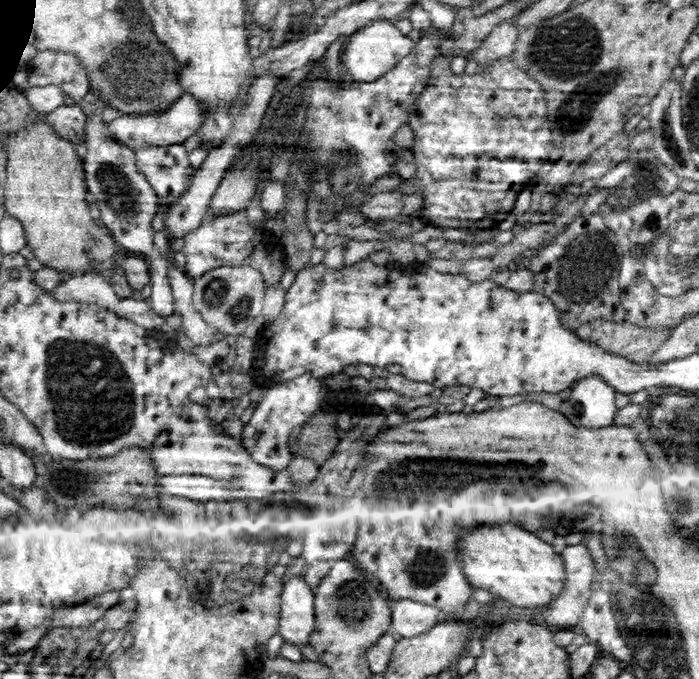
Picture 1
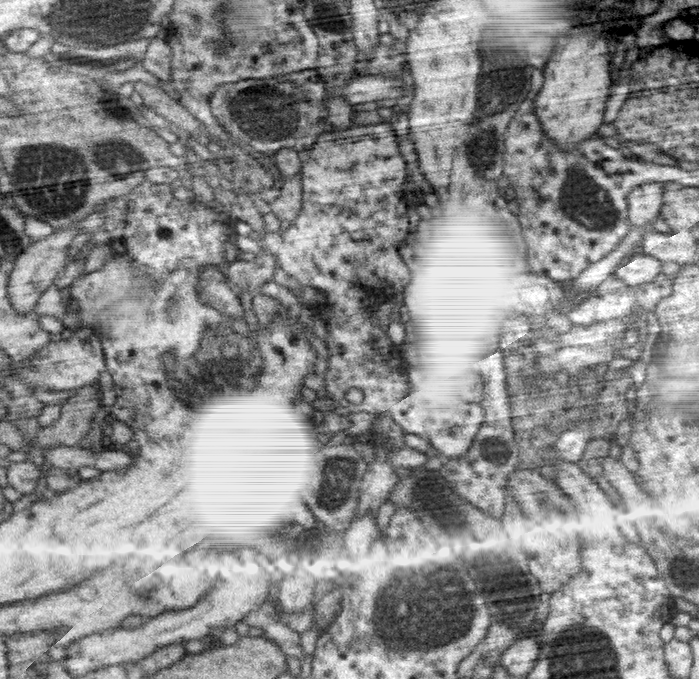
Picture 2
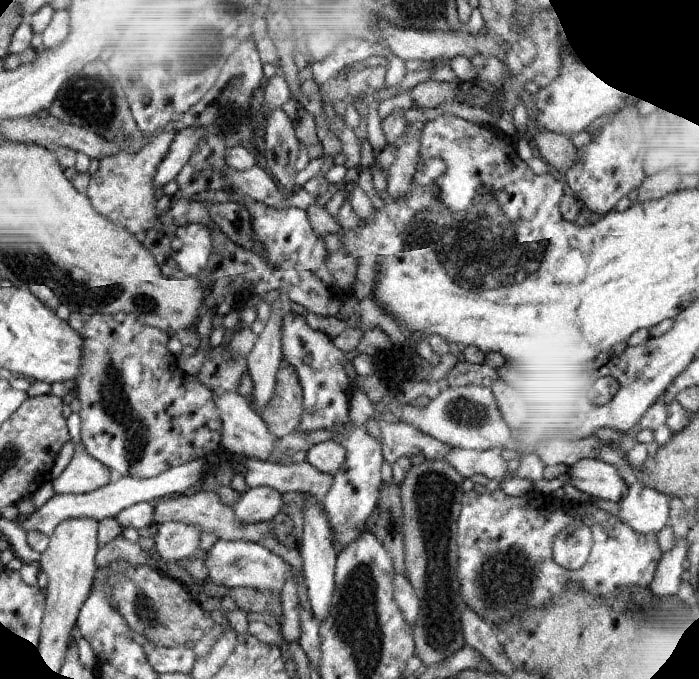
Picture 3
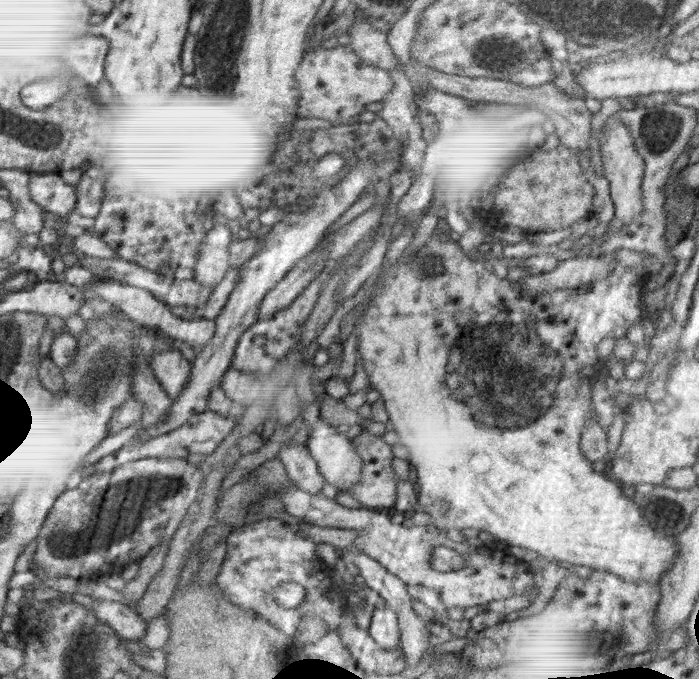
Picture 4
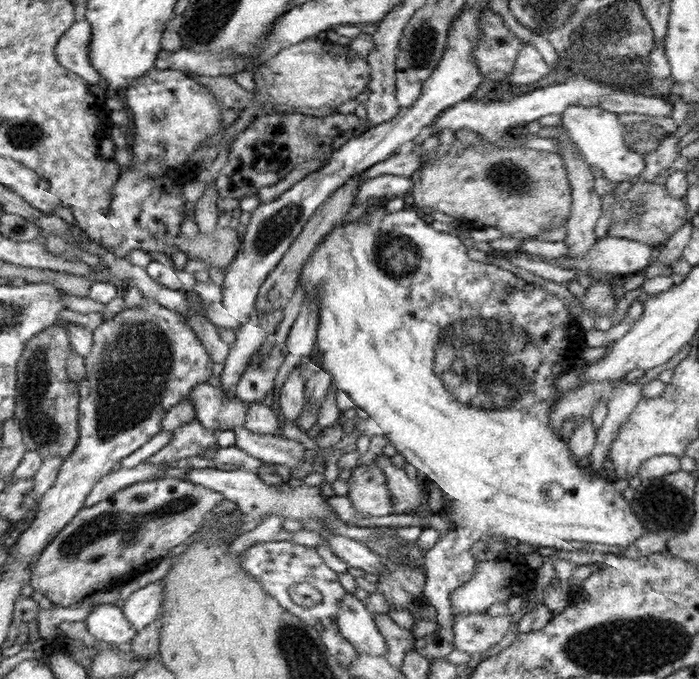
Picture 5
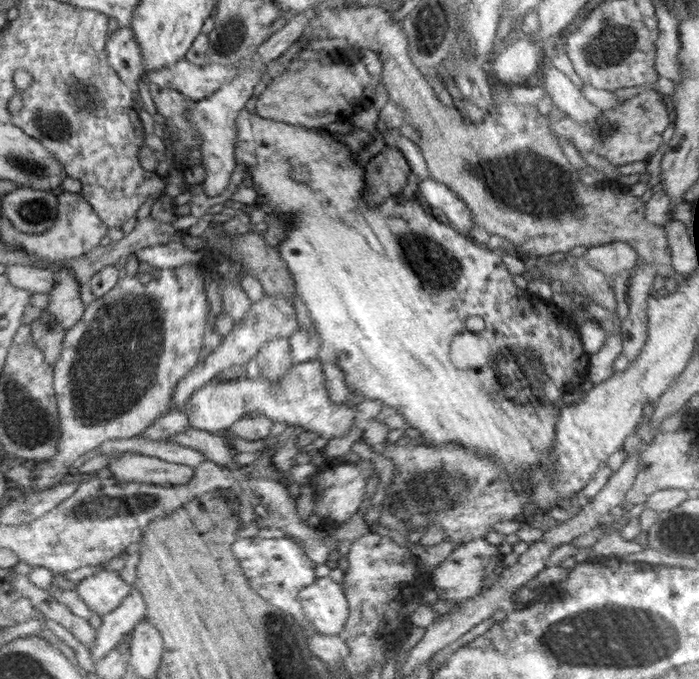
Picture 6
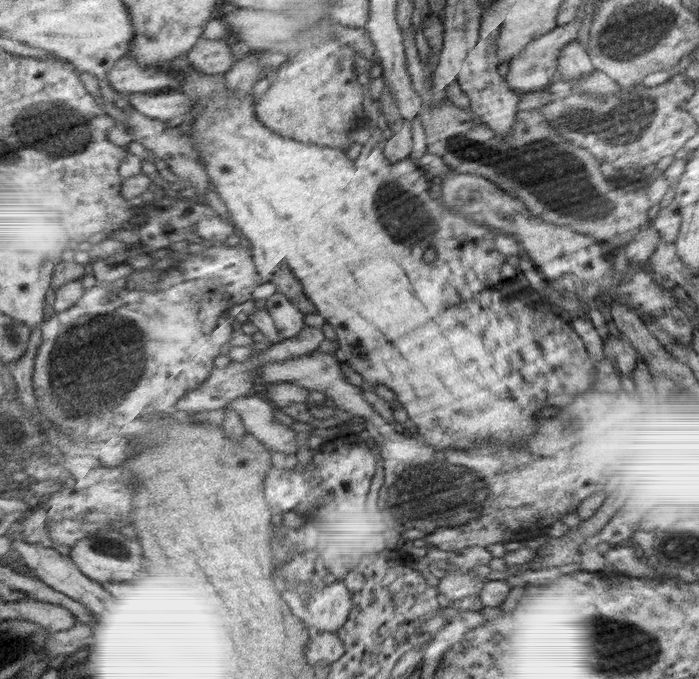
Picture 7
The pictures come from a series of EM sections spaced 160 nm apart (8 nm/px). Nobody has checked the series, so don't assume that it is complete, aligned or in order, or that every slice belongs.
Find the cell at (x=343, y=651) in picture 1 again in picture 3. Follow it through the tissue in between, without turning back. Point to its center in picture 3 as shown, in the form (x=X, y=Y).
(x=205, y=510)

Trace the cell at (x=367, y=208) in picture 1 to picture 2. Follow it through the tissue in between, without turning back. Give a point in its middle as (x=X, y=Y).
(x=218, y=294)

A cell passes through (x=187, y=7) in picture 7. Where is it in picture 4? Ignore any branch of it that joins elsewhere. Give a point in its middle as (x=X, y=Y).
(x=146, y=33)

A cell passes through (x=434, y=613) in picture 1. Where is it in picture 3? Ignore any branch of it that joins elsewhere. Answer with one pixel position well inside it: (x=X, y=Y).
(x=85, y=472)

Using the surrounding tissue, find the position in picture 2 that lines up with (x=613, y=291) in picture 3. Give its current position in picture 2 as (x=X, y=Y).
(x=182, y=494)

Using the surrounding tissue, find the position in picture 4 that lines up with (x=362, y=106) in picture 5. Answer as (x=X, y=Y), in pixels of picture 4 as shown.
(x=375, y=114)

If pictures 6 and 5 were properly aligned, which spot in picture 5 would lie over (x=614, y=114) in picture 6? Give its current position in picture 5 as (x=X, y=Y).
(x=616, y=113)

